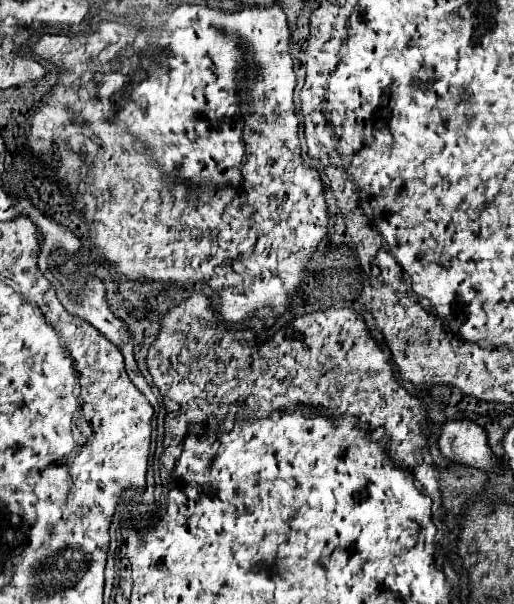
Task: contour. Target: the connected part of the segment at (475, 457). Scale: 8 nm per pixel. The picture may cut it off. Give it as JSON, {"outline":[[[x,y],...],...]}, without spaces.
{"outline":[[[468,420],[444,422],[440,426],[438,448],[444,458],[456,464],[476,466],[480,470],[496,470],[498,464],[488,448],[486,432]]]}

